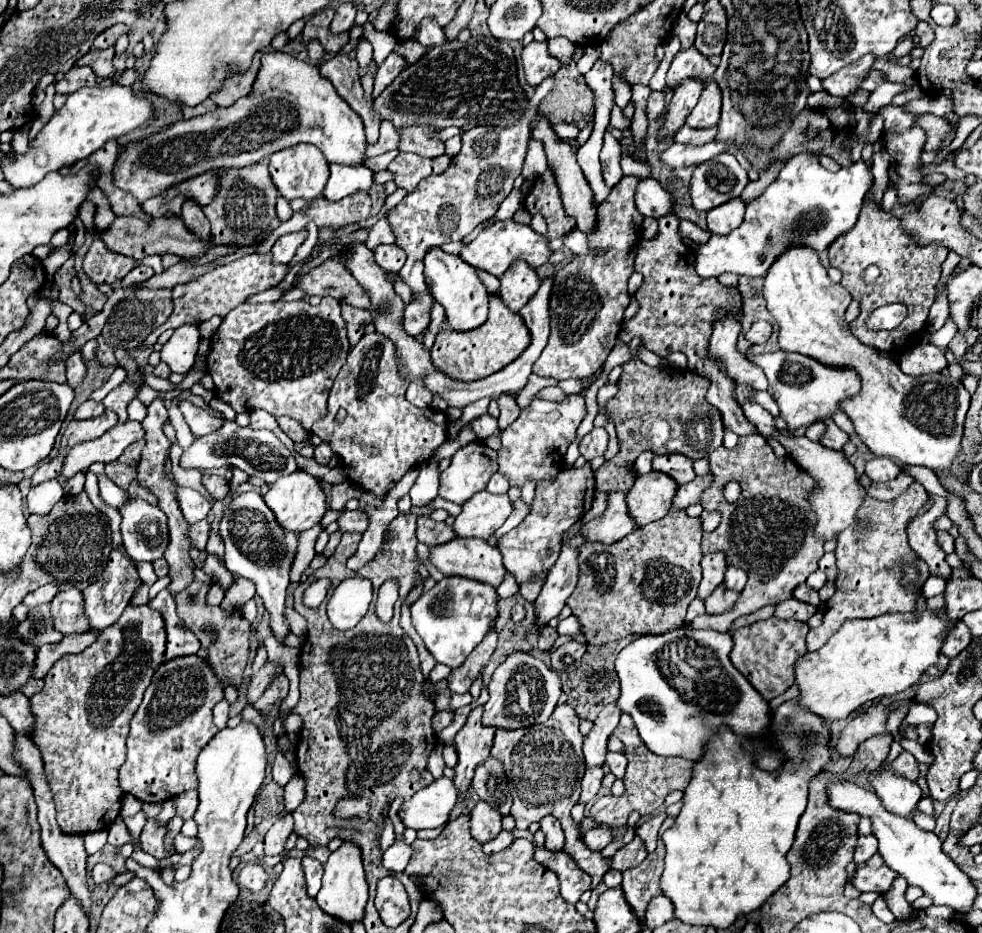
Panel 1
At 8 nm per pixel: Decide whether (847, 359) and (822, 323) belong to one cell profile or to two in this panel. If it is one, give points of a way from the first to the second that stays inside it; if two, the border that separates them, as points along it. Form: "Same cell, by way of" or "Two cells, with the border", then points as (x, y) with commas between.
Same cell, by way of (838, 336)

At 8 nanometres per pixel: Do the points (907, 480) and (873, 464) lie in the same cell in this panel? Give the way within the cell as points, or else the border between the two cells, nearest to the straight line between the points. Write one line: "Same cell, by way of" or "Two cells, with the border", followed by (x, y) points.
Two cells, with the border (871, 482), (891, 481), (892, 479), (895, 479), (899, 474), (904, 473)

